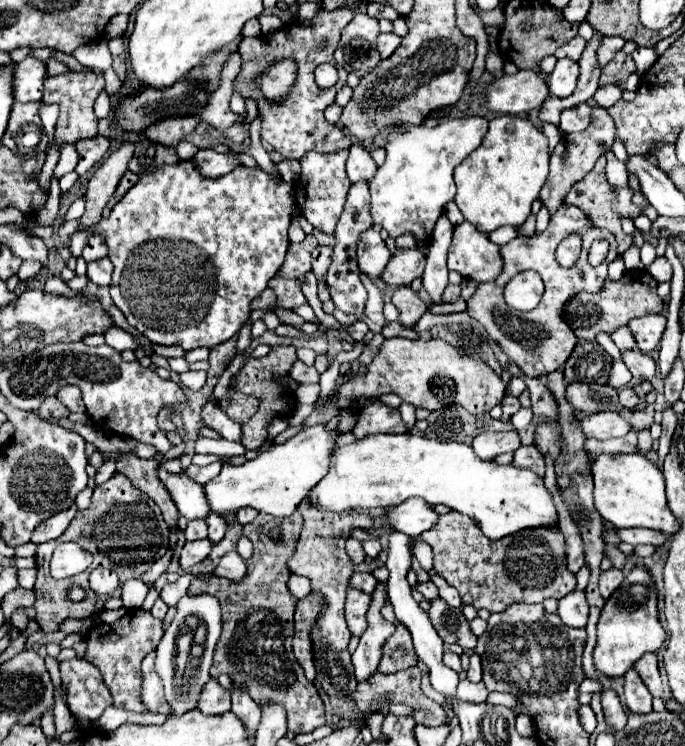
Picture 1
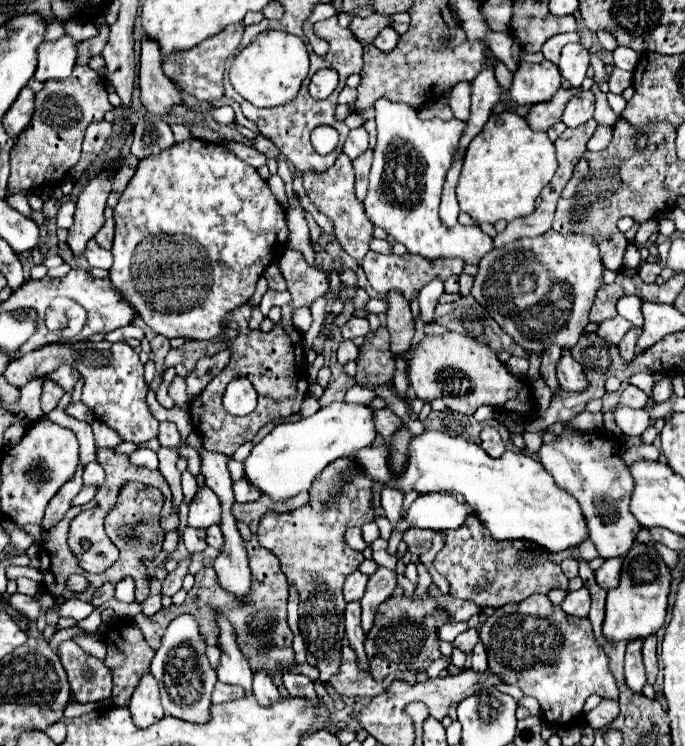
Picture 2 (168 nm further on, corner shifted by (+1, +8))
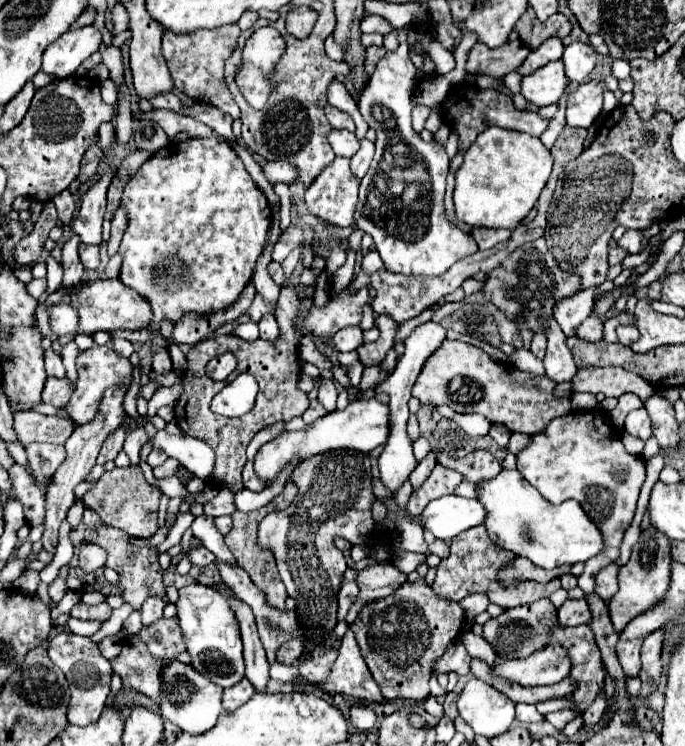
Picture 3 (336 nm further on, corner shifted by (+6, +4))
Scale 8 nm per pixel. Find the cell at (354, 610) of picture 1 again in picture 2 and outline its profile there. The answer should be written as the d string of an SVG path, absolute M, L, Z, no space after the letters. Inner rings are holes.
M349 602L347 604L347 610L345 610L345 634L349 638L349 646L355 650L357 654L357 664L359 664L359 670L367 672L369 670L369 660L365 656L365 648L363 648L363 642L365 642L365 632L361 630L359 626L359 612L361 612L361 604L359 602Z

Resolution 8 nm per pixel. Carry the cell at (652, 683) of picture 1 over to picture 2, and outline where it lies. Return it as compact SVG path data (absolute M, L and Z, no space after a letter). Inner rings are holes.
M651 634L643 642L643 662L647 670L647 682L655 684L657 678L657 636Z

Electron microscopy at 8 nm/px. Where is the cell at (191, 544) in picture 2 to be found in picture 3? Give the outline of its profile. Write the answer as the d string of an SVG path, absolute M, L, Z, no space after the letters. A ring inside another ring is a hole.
M190 546L190 550L186 552L186 556L196 566L206 566L206 564L214 562L214 554L208 548L204 548L204 546Z

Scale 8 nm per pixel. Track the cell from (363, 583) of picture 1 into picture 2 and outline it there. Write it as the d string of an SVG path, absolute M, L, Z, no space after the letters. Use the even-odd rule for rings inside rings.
M355 570L351 576L347 576L345 586L343 586L343 594L345 594L345 602L353 602L353 600L361 600L365 586L367 586L369 576L361 574L359 570Z

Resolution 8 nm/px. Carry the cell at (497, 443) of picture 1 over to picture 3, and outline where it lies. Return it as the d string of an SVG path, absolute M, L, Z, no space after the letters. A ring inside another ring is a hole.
M474 450L468 456L458 458L458 460L446 458L446 454L438 452L438 462L446 468L452 468L452 470L464 474L464 478L474 482L474 484L482 482L482 480L490 480L502 470L500 462L486 450Z

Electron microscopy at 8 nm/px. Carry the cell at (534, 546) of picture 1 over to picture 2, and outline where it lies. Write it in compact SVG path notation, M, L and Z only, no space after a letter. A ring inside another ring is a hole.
M469 516L463 528L445 532L447 544L435 556L437 572L449 582L449 594L461 600L471 600L485 606L505 606L515 604L531 594L547 594L553 588L567 590L567 578L559 564L551 564L549 554L543 548L535 548L535 544L527 544L525 540L513 542L497 542L491 538L487 528L477 520L477 516Z

